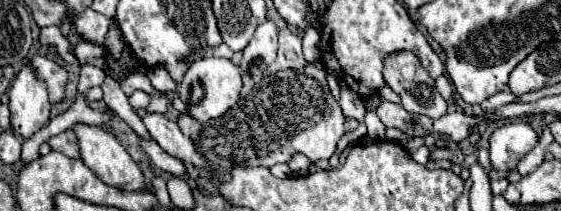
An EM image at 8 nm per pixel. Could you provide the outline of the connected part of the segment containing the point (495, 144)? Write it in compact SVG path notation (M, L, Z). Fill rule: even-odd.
M508 122L490 136L490 162L498 172L514 170L516 164L538 144L538 132L528 122Z

